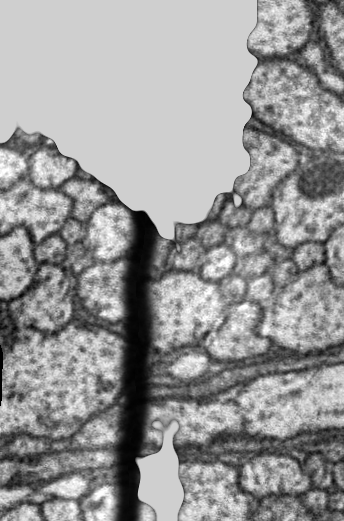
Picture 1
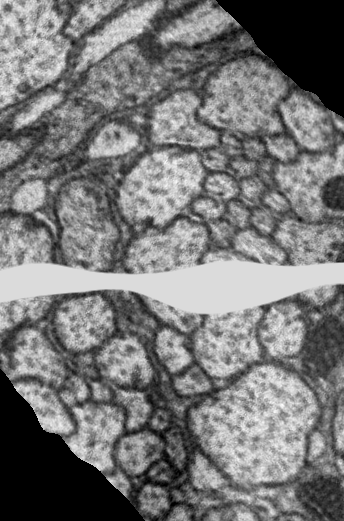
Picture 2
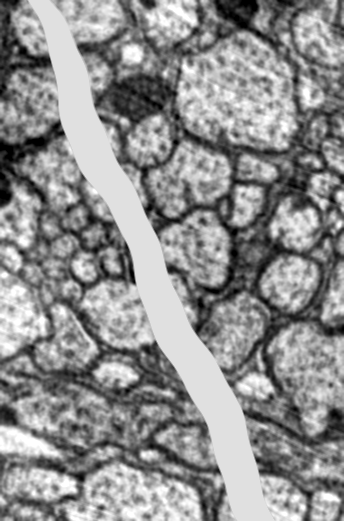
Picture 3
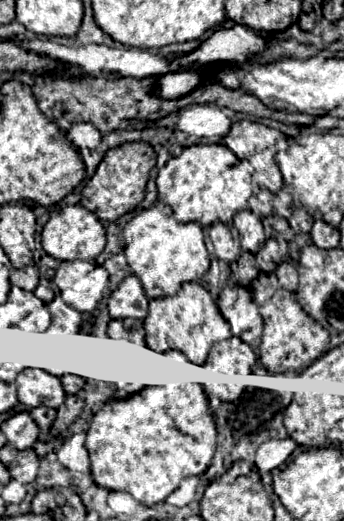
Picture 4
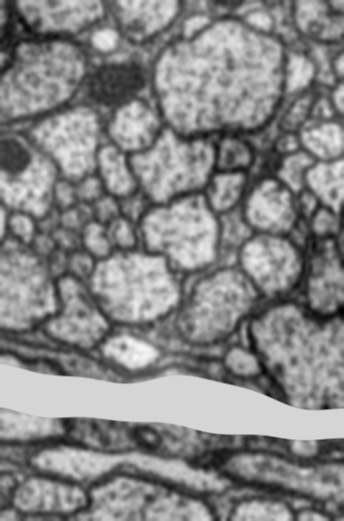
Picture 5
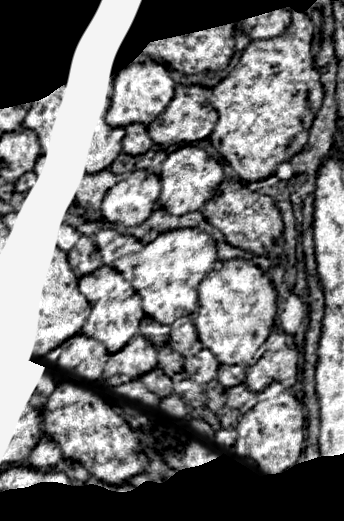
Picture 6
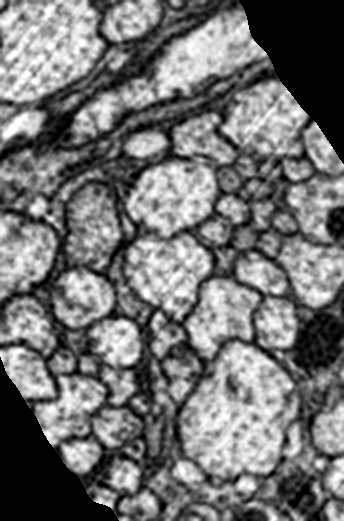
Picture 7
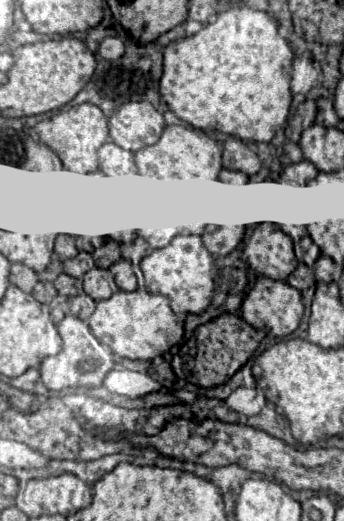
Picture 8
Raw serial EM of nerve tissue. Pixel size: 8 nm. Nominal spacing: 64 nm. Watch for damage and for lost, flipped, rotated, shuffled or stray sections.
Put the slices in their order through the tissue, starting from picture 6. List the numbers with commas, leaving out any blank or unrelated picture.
6, 1, 7, 4, 5, 2, 3, 8

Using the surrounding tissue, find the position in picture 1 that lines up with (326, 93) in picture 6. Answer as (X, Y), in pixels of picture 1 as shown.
(57, 439)

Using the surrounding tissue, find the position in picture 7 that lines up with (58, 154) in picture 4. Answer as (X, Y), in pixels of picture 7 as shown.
(25, 235)

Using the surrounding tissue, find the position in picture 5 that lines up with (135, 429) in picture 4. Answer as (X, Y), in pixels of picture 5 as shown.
(232, 95)

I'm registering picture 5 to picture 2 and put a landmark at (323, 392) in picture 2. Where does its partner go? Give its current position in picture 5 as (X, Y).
(151, 55)

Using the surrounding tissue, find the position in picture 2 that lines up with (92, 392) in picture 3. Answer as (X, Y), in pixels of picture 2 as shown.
(126, 104)

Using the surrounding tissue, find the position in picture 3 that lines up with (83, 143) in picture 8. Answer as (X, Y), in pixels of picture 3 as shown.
(65, 176)

